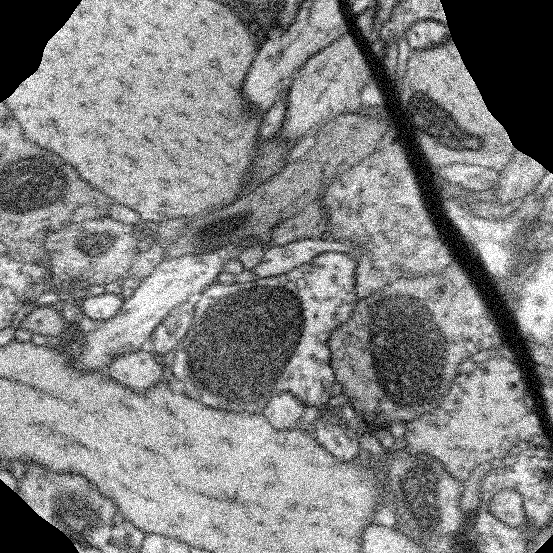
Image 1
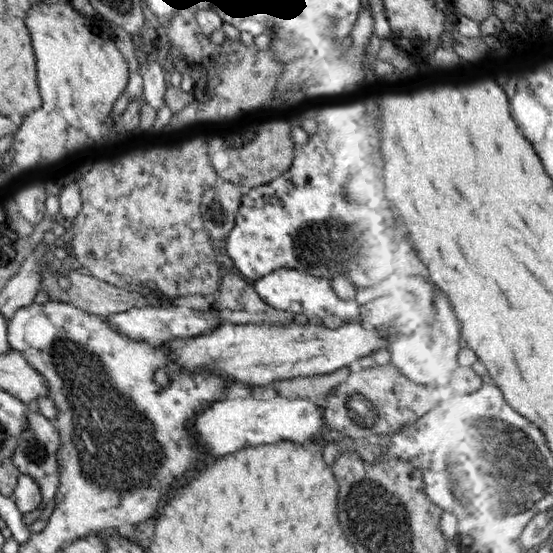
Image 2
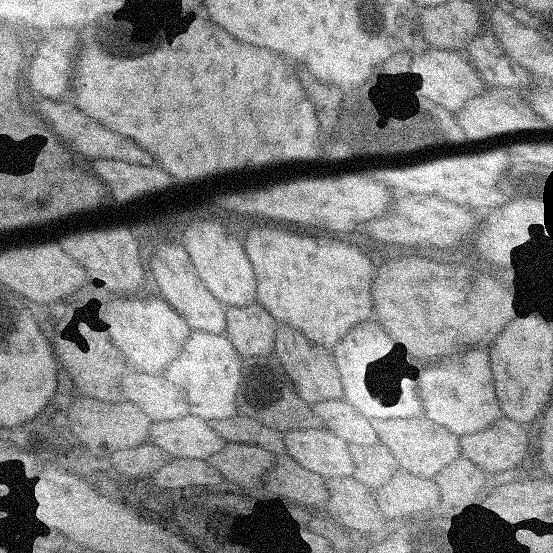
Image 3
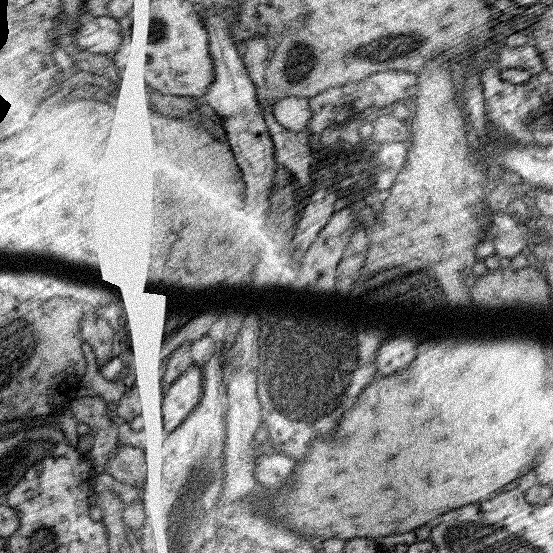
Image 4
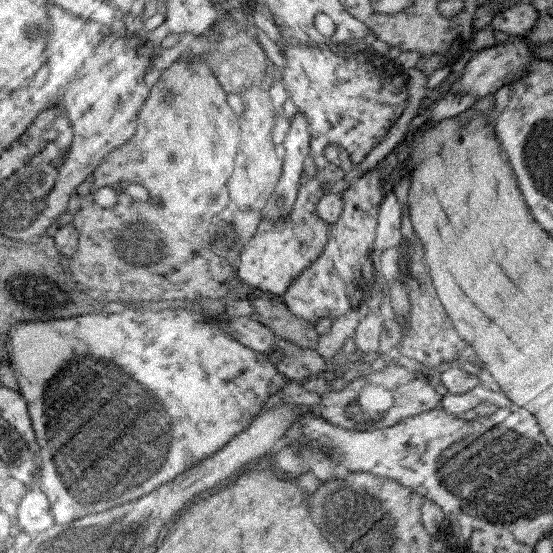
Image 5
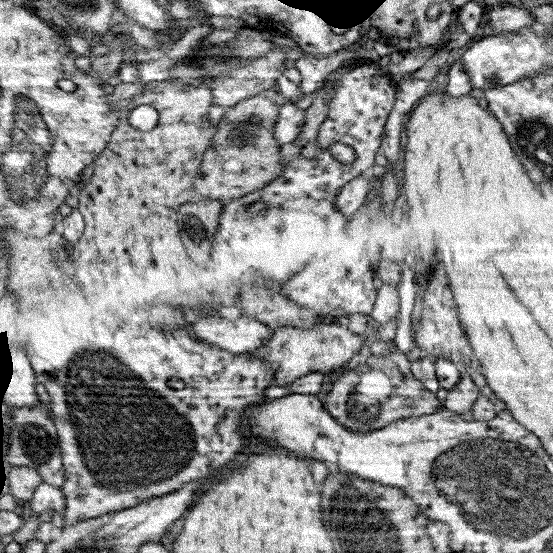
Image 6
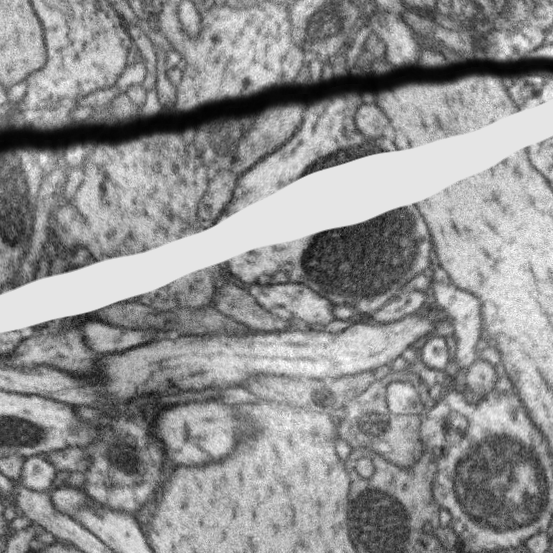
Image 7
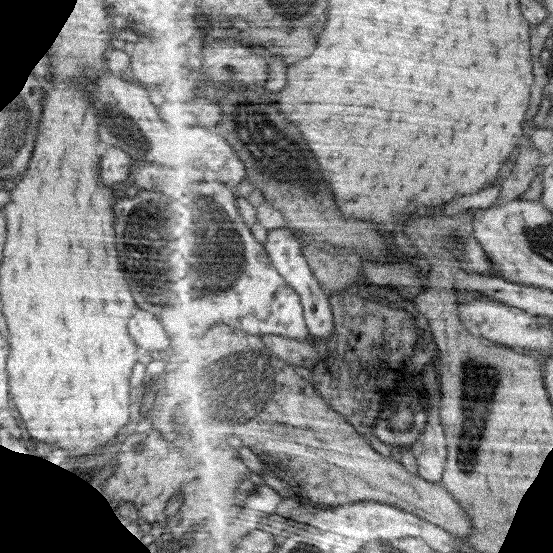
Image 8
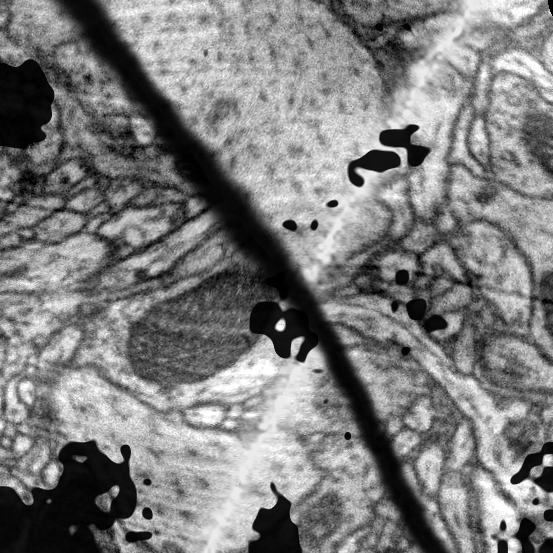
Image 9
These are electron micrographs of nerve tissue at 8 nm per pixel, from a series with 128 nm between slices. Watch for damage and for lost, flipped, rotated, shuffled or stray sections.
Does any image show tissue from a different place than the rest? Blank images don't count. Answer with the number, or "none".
3

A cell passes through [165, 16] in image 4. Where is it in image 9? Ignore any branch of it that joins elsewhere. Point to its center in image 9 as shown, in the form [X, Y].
[432, 101]

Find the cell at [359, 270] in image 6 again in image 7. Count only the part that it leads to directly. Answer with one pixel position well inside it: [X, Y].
[287, 301]

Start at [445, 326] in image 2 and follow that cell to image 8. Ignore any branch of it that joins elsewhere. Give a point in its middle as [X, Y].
[116, 164]

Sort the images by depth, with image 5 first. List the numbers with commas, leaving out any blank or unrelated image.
5, 6, 2, 7, 1, 8, 4, 9

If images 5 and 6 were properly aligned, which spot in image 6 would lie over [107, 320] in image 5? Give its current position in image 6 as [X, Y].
[123, 317]

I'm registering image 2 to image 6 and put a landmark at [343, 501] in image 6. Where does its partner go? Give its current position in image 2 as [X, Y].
[348, 491]

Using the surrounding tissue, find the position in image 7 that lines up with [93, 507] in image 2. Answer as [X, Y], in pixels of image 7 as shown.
[99, 498]

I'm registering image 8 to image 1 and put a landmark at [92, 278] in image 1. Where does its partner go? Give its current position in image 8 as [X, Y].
[196, 84]

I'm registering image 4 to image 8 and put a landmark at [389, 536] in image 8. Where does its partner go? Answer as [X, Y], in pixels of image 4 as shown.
[491, 96]

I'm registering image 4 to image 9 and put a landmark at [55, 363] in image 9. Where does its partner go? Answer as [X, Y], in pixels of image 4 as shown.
[313, 505]

